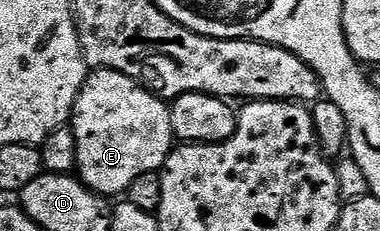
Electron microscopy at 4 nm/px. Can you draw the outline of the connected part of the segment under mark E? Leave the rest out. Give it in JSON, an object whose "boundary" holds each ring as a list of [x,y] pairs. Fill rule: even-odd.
{"boundary":[[[96,69],[88,76],[87,82],[83,85],[83,90],[79,92],[79,98],[75,100],[73,128],[75,138],[77,139],[77,163],[79,164],[77,176],[87,188],[108,199],[115,199],[120,195],[126,194],[127,188],[131,186],[133,179],[137,179],[137,175],[159,173],[164,163],[167,162],[167,156],[170,155],[173,146],[176,144],[175,136],[173,135],[173,127],[171,126],[171,111],[168,102],[164,101],[162,97],[157,97],[155,94],[150,93],[146,87],[134,81],[129,75],[121,75],[112,69]]]}

